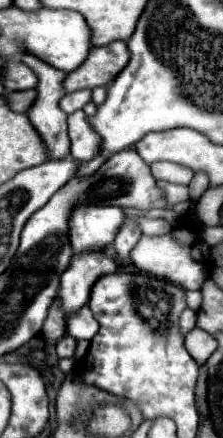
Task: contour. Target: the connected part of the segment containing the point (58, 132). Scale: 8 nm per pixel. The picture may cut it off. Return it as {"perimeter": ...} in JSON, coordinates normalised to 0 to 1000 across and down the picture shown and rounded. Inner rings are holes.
{"perimeter":[[[103,121],[85,135],[112,148],[130,148],[148,158],[148,167],[166,167],[166,180],[175,180],[166,199],[157,199],[166,221],[157,221],[148,240],[130,244],[130,253],[121,253],[121,267],[130,267],[139,285],[157,290],[157,299],[175,304],[175,313],[193,313],[184,322],[211,336],[220,363],[300,363],[309,358],[309,340],[318,340],[318,322],[309,322],[309,308],[300,308],[300,263],[265,249],[265,226],[291,217],[291,208],[274,199],[274,185],[291,180],[291,167],[247,158],[247,153],[229,153],[229,148],[211,148],[211,144],[193,144],[184,135],[166,135],[148,126],[112,126]]]}

